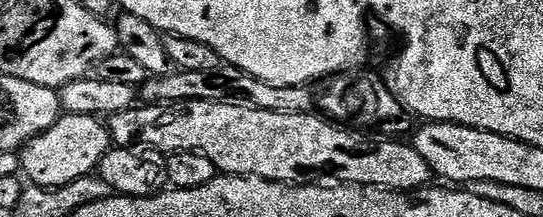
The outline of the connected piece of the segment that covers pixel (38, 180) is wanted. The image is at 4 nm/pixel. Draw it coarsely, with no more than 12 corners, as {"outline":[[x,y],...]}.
{"outline":[[64,113],[19,150],[31,184],[93,176],[113,145],[101,118]]}

